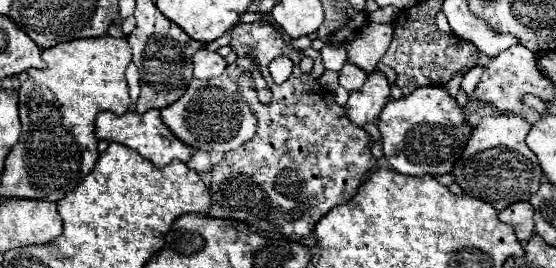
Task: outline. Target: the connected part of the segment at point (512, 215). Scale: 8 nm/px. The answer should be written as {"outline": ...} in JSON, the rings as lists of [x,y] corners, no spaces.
{"outline":[[[520,201],[510,205],[508,209],[498,213],[502,223],[508,223],[514,227],[516,237],[520,241],[528,241],[532,237],[532,205],[528,201]]]}

